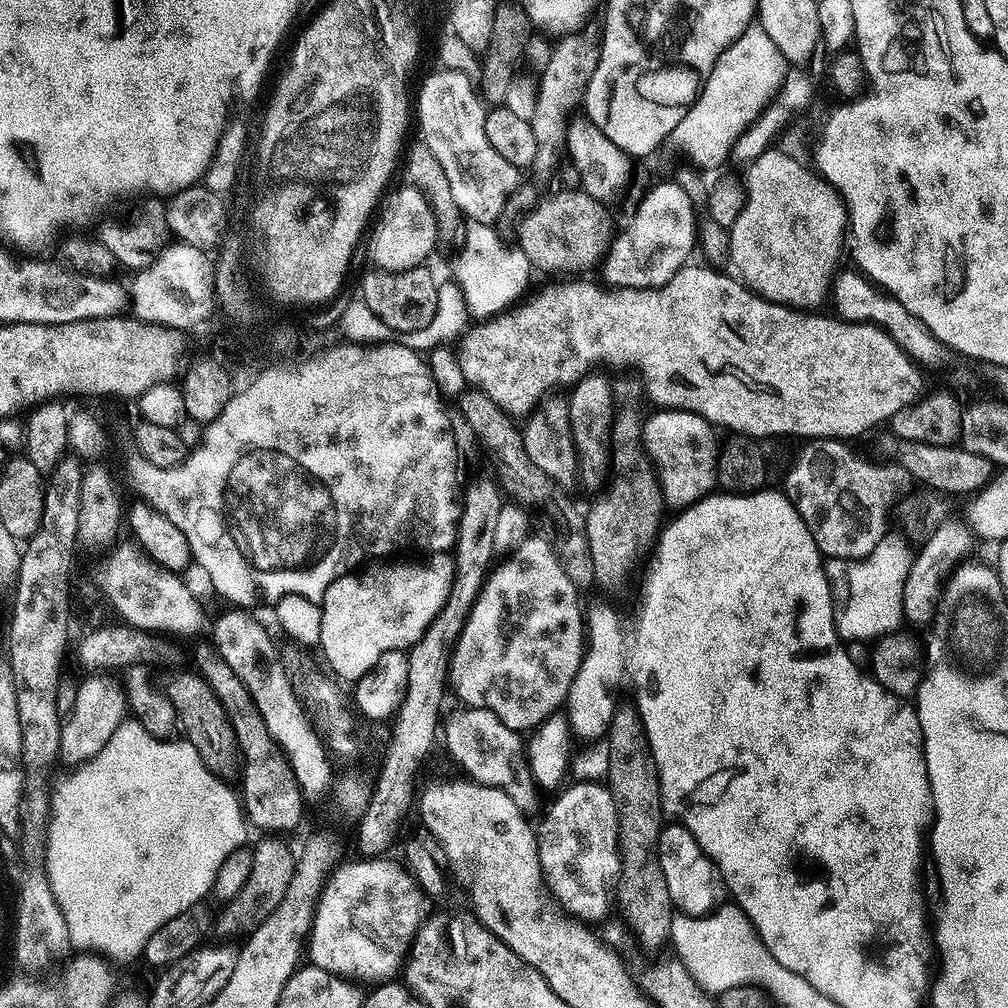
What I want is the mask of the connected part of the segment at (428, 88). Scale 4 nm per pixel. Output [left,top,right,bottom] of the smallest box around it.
[420,69,522,225]

